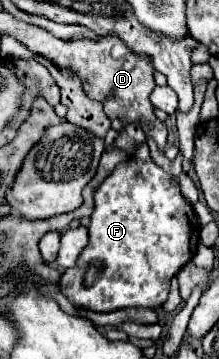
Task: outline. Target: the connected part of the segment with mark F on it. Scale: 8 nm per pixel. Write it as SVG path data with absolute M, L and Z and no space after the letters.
M146 142L136 144L128 160L120 162L94 190L88 246L76 266L62 274L62 294L72 304L94 312L161 307L172 276L192 260L198 234L200 222L192 204L182 196L178 178L152 162Z

